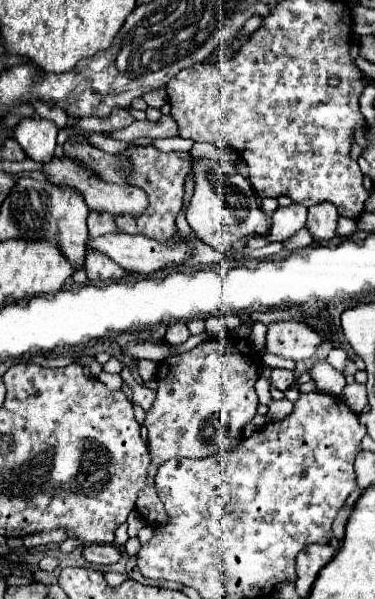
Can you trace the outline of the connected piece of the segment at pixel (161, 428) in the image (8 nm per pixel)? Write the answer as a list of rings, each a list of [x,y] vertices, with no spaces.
[[[224,335],[224,337],[210,339],[210,341],[202,341],[194,349],[170,355],[158,363],[156,401],[152,409],[146,413],[146,421],[144,421],[148,429],[148,449],[150,449],[152,461],[148,467],[146,487],[138,493],[138,499],[136,499],[136,511],[144,517],[144,521],[150,527],[156,529],[158,525],[164,525],[168,519],[164,505],[158,499],[158,493],[154,487],[154,475],[158,467],[174,457],[196,457],[196,459],[210,457],[210,455],[216,455],[218,451],[232,449],[236,443],[240,443],[242,439],[240,431],[244,429],[244,425],[248,425],[254,419],[256,409],[258,409],[254,383],[260,375],[260,369],[262,369],[262,355],[252,347],[248,339],[240,339],[234,335]]]

